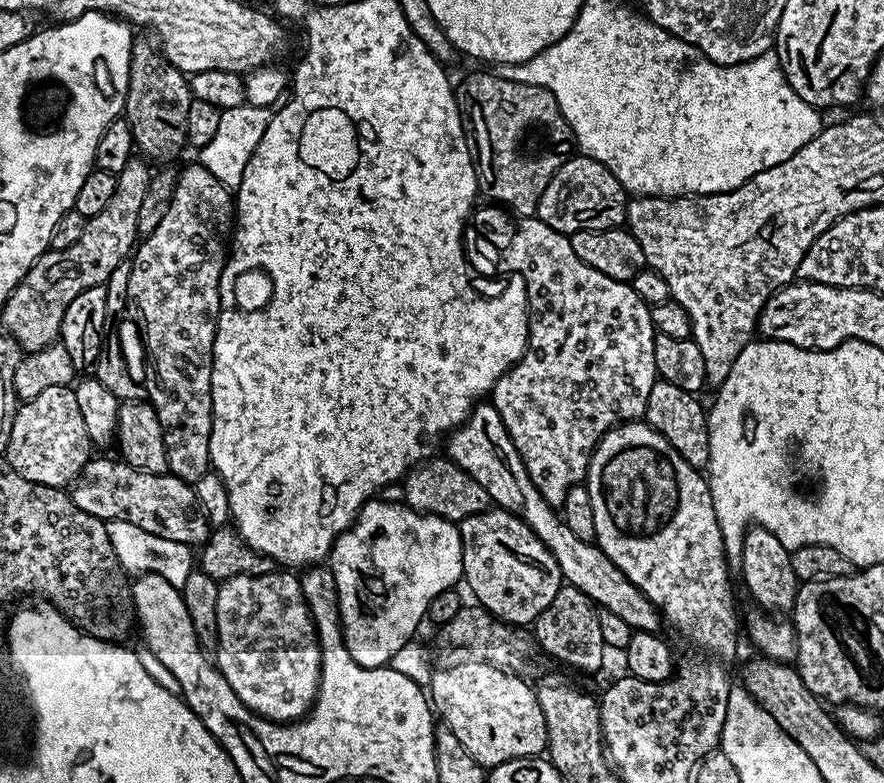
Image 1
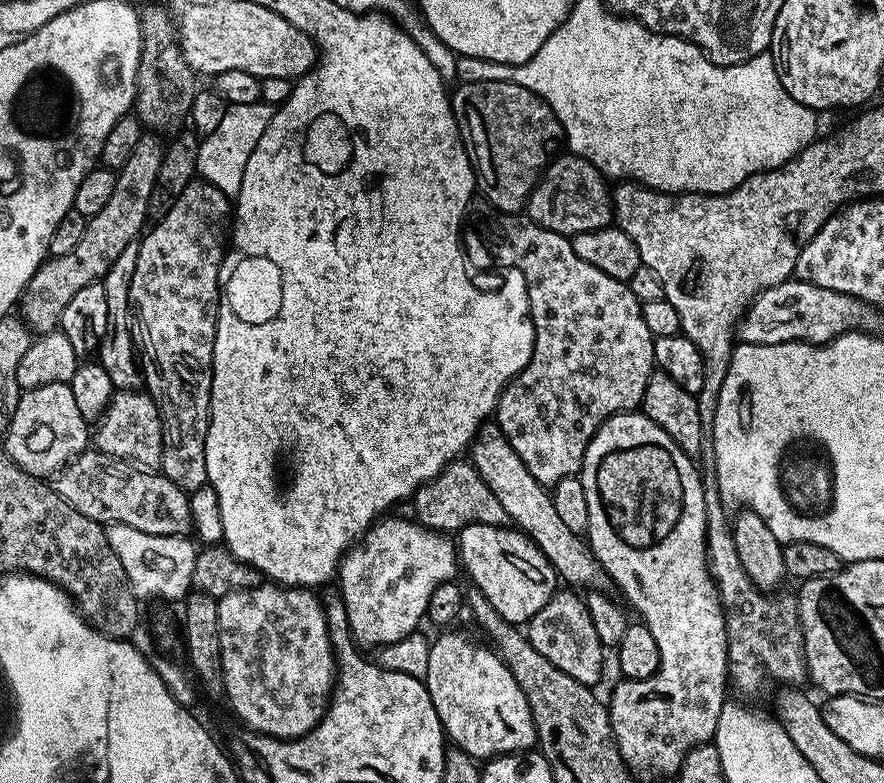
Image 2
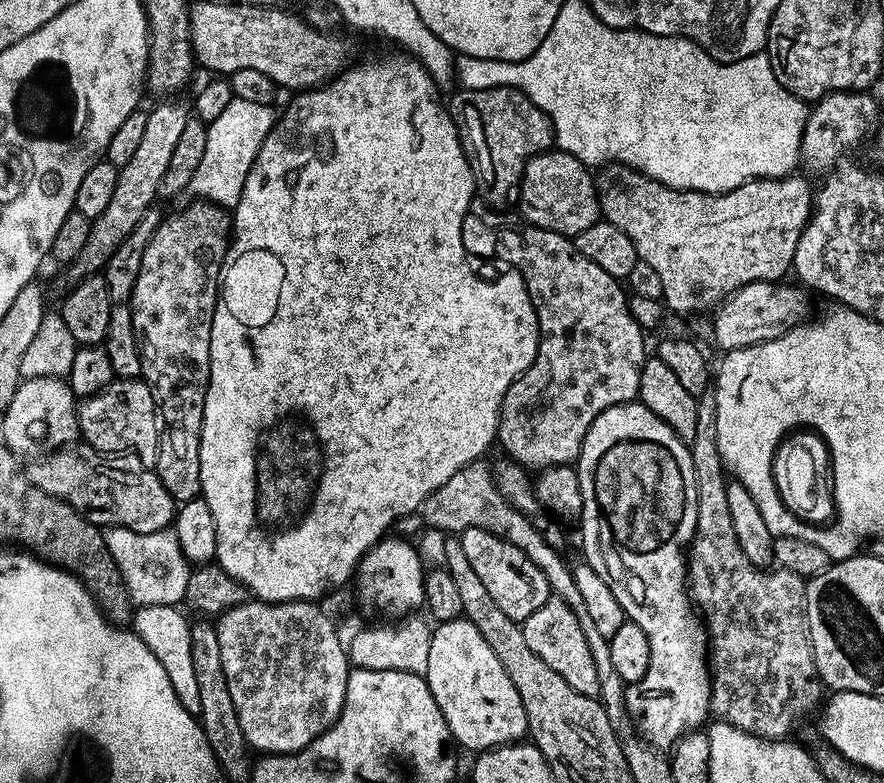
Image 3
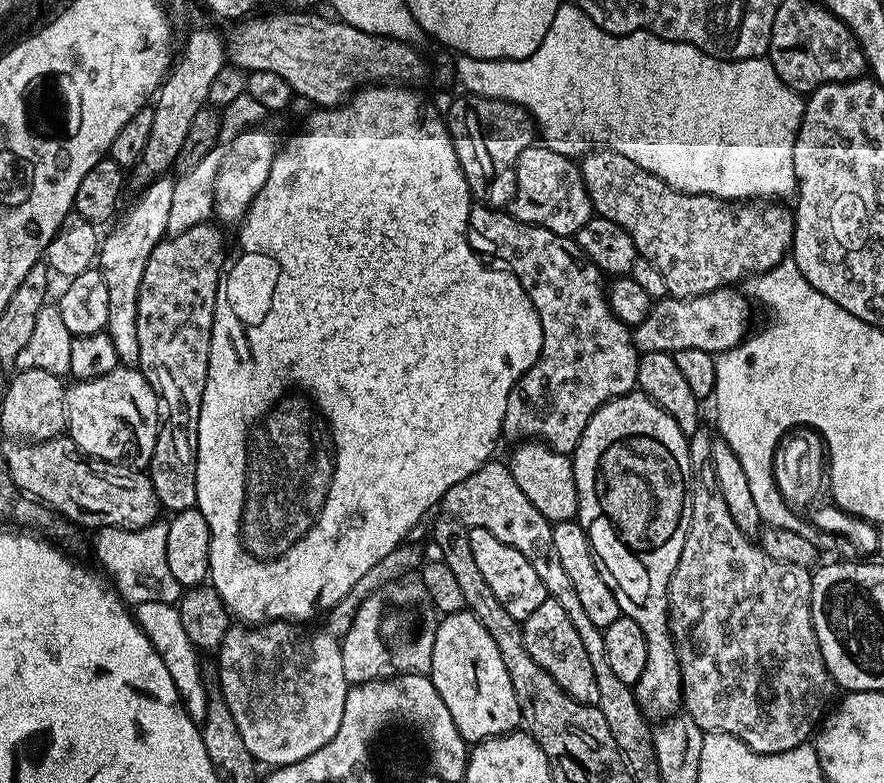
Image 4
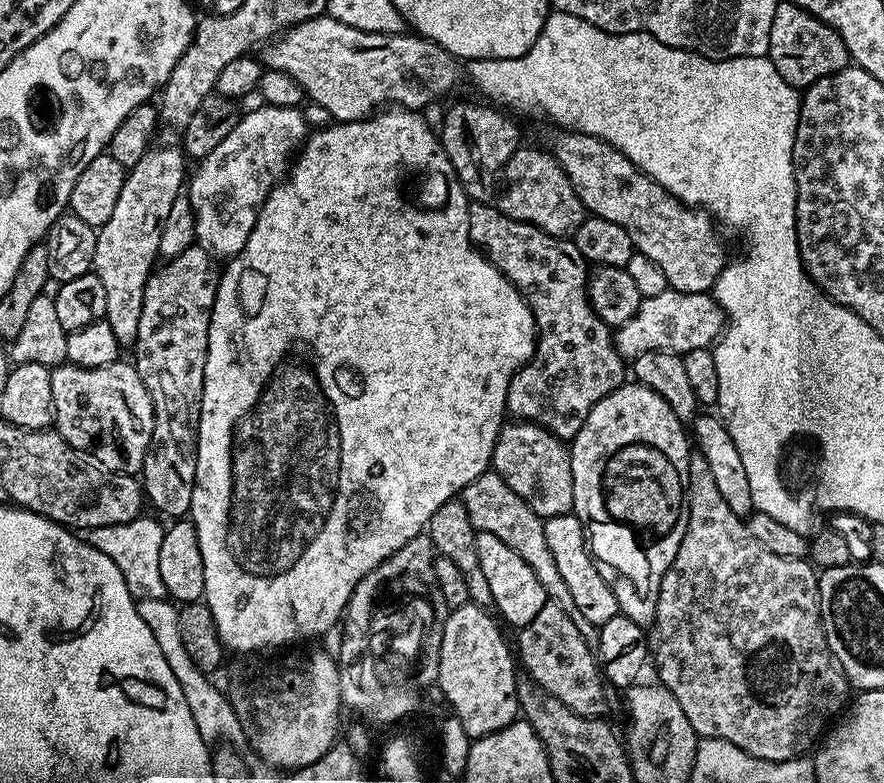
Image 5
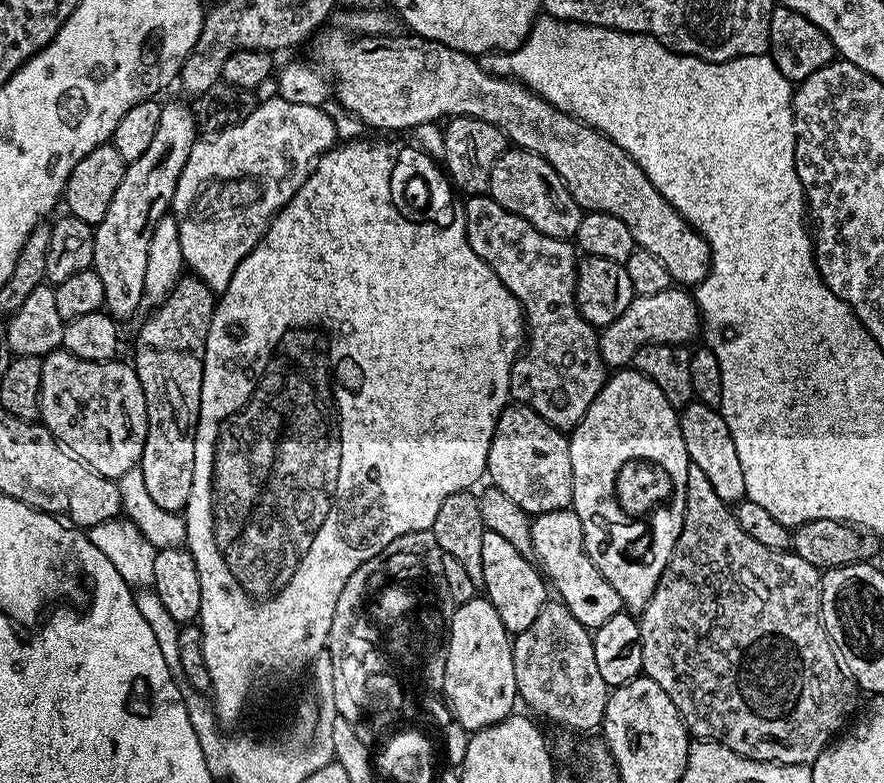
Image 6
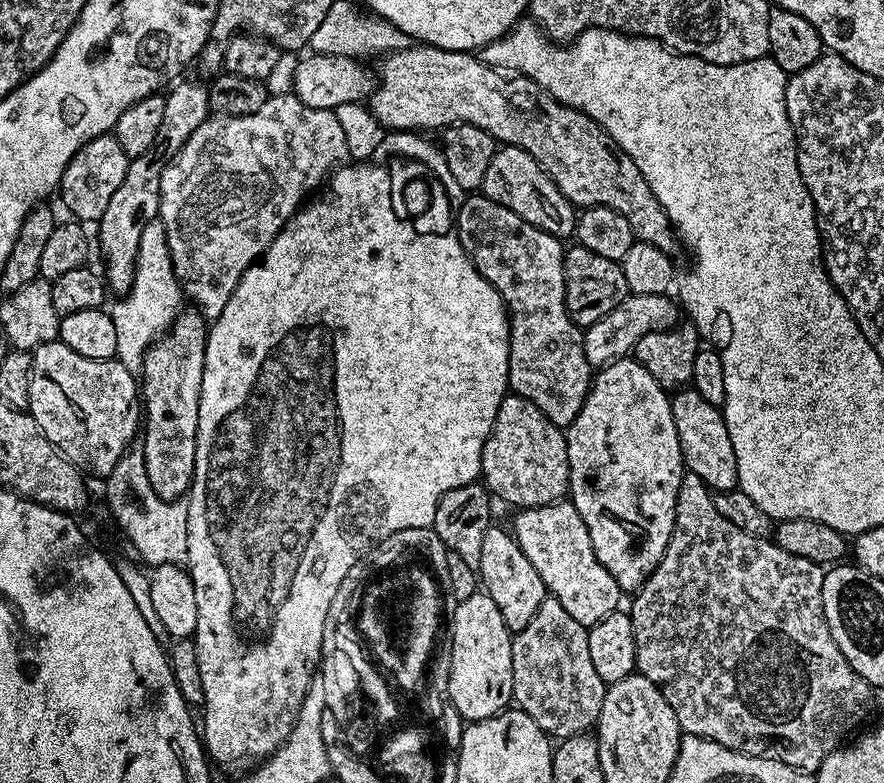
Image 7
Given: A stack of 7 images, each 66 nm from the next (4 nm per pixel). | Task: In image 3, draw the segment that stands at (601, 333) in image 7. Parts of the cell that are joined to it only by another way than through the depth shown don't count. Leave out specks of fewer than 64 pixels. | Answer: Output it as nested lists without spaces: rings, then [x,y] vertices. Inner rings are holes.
[[[755,280],[725,298],[723,304],[715,309],[716,317],[712,320],[712,336],[720,350],[733,352],[735,348],[773,340],[809,319],[809,293],[803,287],[791,288],[784,283],[788,282]]]

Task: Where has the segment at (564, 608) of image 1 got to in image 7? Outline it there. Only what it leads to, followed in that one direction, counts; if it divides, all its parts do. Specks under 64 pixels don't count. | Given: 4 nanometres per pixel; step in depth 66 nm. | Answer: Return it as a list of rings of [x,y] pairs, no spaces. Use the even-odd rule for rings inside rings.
[[[545,595],[534,618],[530,618],[524,629],[515,633],[512,638],[512,700],[515,707],[530,714],[530,718],[538,722],[538,726],[549,738],[562,741],[595,729],[605,691],[605,682],[598,678],[598,670],[594,670],[594,661],[590,659],[588,629],[570,618],[570,613],[562,607],[558,598]]]

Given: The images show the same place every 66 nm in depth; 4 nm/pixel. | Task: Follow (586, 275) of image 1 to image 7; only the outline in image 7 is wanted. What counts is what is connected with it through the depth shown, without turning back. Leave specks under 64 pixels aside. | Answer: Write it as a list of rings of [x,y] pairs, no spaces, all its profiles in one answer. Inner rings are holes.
[[[468,194],[454,212],[454,235],[474,262],[478,274],[486,278],[498,290],[508,309],[510,323],[510,350],[508,351],[508,386],[515,395],[526,398],[550,418],[561,430],[578,418],[588,389],[592,387],[594,370],[586,362],[584,353],[584,333],[571,320],[566,306],[566,282],[564,281],[565,245],[561,237],[551,236],[538,226],[530,226],[514,210],[498,206],[482,194]]]

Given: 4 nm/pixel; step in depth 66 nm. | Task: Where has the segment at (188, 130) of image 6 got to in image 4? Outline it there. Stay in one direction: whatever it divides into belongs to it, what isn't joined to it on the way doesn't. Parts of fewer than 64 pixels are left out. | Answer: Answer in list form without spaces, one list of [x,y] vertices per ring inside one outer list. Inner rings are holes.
[[[165,174],[157,176],[145,188],[139,189],[140,197],[128,209],[123,209],[124,217],[122,212],[119,219],[111,225],[112,233],[103,237],[98,253],[98,267],[102,278],[106,278],[106,291],[110,293],[110,318],[106,331],[110,342],[114,342],[114,350],[118,350],[121,365],[124,366],[136,366],[140,362],[138,290],[142,286],[142,274],[146,274],[146,262],[150,262],[150,254],[154,254],[154,246],[158,246],[168,236],[170,205],[175,185],[175,179]]]

